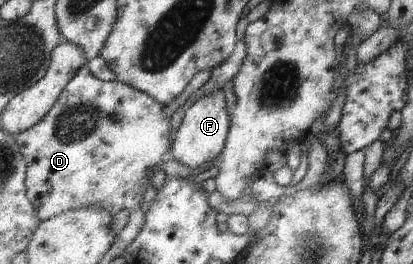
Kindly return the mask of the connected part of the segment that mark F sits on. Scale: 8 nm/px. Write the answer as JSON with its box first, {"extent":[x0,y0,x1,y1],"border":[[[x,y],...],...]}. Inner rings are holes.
{"extent":[170,88,234,169],"border":[[[223,88],[216,94],[210,94],[196,101],[185,111],[172,144],[170,157],[193,169],[205,164],[209,165],[216,158],[221,158],[227,140],[230,138],[230,120],[234,120],[234,116],[230,116],[230,108],[226,108],[227,91],[227,88]]]}

